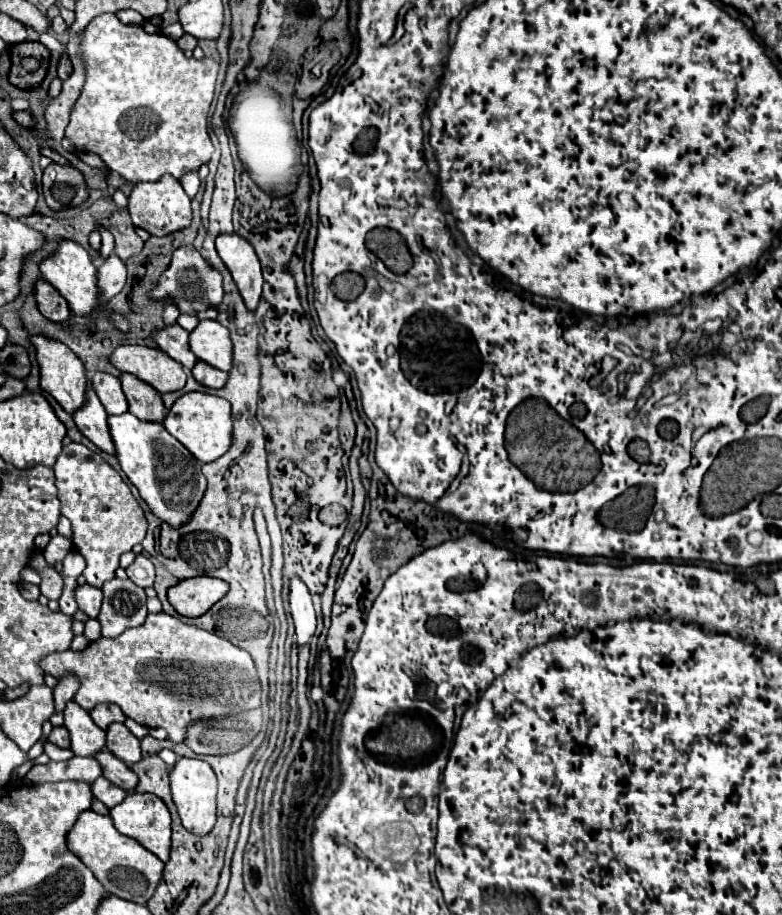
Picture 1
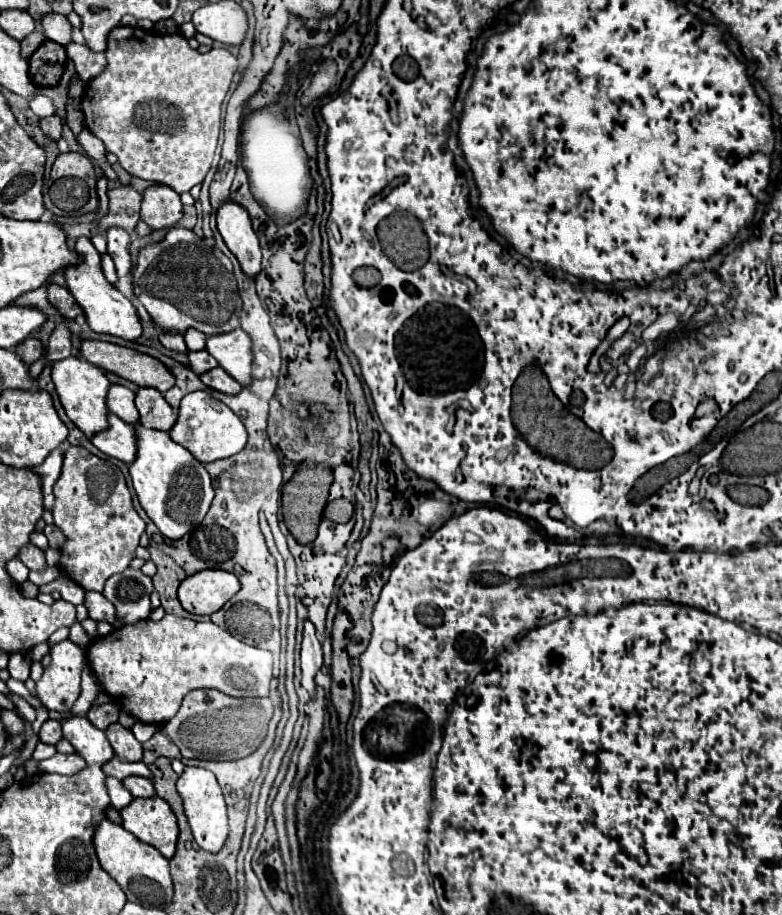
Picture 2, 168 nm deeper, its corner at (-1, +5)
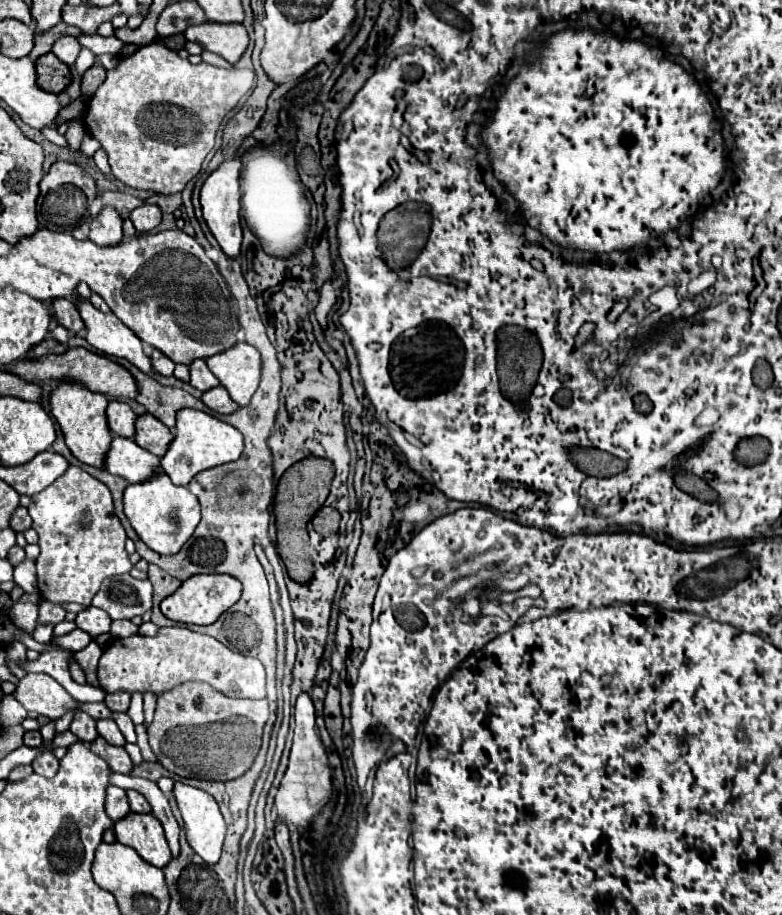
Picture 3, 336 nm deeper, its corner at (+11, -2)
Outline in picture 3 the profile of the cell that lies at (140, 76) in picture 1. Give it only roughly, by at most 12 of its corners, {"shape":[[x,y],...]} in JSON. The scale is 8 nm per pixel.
{"shape":[[162,43],[122,59],[84,127],[128,187],[180,193],[254,71]]}

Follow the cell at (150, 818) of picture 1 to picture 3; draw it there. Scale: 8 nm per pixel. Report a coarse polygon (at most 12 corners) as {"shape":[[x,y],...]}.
{"shape":[[130,813],[114,823],[116,841],[146,863],[172,859],[162,823]]}

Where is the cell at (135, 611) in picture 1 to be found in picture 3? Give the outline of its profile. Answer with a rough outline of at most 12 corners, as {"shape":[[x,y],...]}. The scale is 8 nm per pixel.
{"shape":[[120,575],[102,581],[92,605],[110,619],[152,609],[152,583]]}

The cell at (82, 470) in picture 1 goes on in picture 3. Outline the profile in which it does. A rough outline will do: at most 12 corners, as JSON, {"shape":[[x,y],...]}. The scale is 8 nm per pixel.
{"shape":[[68,467],[28,513],[42,599],[134,567],[108,487]]}

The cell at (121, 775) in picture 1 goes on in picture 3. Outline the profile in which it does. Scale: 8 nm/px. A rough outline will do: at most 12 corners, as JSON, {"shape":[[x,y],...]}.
{"shape":[[126,791],[134,813],[150,813],[150,803],[138,791]]}

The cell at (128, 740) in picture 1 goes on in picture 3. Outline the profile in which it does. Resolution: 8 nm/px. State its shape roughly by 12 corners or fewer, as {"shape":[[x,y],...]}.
{"shape":[[102,737],[90,743],[114,773],[132,771],[124,747],[114,747]]}

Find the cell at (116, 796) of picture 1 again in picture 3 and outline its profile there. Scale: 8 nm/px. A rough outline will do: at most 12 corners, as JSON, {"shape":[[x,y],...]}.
{"shape":[[110,785],[106,813],[118,821],[130,813],[126,791]]}

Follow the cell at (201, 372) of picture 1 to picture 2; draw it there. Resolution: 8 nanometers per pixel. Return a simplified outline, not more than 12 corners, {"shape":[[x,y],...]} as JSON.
{"shape":[[220,366],[200,374],[208,388],[238,394],[242,386]]}

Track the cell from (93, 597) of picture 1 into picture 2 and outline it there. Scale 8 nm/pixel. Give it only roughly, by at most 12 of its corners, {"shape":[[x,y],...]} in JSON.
{"shape":[[86,592],[84,606],[92,620],[112,622],[116,610],[102,592]]}

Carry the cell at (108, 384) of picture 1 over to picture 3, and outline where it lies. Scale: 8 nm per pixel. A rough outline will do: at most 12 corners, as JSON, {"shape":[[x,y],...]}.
{"shape":[[110,401],[112,433],[134,439],[138,415],[130,405]]}

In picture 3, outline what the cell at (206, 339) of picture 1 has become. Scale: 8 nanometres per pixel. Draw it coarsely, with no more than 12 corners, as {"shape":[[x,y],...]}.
{"shape":[[248,343],[206,359],[230,397],[246,407],[262,377]]}

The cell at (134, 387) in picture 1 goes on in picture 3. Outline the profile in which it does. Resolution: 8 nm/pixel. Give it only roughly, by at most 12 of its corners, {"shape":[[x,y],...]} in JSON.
{"shape":[[152,415],[136,421],[136,443],[164,457],[172,431]]}

